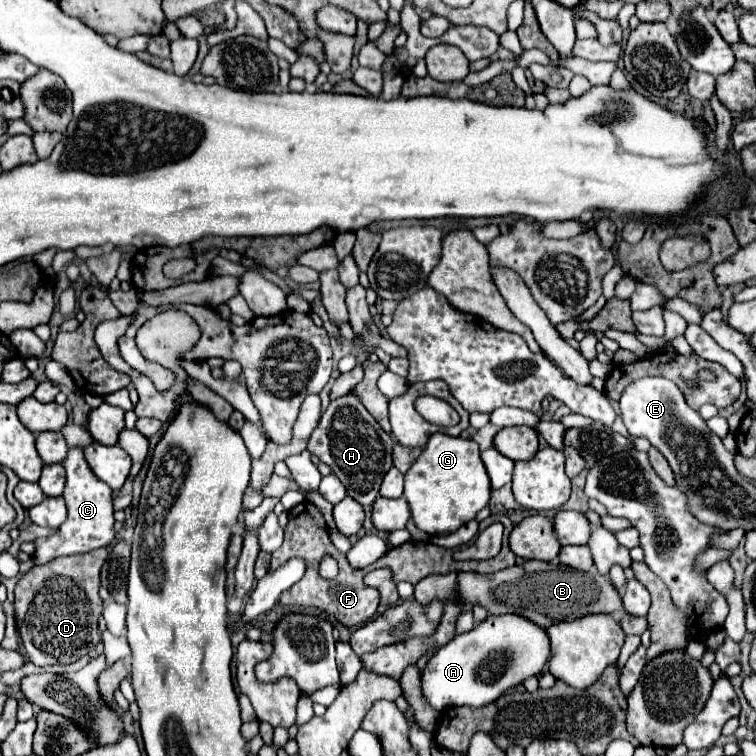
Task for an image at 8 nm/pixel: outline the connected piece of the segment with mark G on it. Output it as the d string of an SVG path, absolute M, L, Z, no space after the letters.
M433 434L421 452L421 456L411 464L405 474L405 492L403 492L411 520L415 526L429 536L451 534L463 524L473 520L481 508L487 506L491 496L491 484L487 470L479 456L479 446L473 440L455 438L447 434Z

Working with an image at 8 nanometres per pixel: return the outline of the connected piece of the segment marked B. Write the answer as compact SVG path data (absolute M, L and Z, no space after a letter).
M523 560L513 568L497 574L461 572L457 574L459 594L465 606L483 604L489 614L521 614L541 628L549 628L561 620L577 620L587 614L613 614L623 610L619 590L599 572L579 572L559 562Z

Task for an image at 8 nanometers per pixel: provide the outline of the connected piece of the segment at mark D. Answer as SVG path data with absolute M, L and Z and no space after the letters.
M105 548L81 556L59 556L55 560L49 560L49 564L33 566L27 574L19 578L15 586L15 622L27 656L33 664L37 666L71 664L95 650L95 646L101 640L97 630L97 618L103 610L103 600L99 598L99 572L105 558L107 558Z

